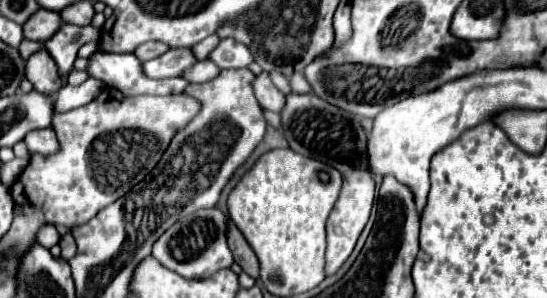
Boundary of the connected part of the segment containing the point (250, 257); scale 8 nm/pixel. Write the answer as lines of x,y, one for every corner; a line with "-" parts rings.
229,224
227,240
229,240
229,248
235,256
235,262
243,268
243,272
247,272
251,278
259,278
259,260
257,260
255,252
251,250
251,246
247,244
247,240
243,238
243,234
235,228
235,224

